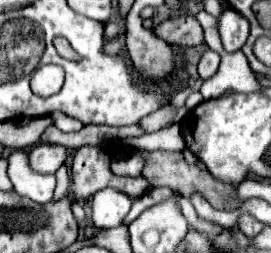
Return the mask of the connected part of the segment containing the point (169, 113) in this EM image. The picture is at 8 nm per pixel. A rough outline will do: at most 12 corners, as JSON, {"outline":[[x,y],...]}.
{"outline":[[164,106],[140,120],[144,132],[156,132],[168,122],[180,122],[186,108]]}

